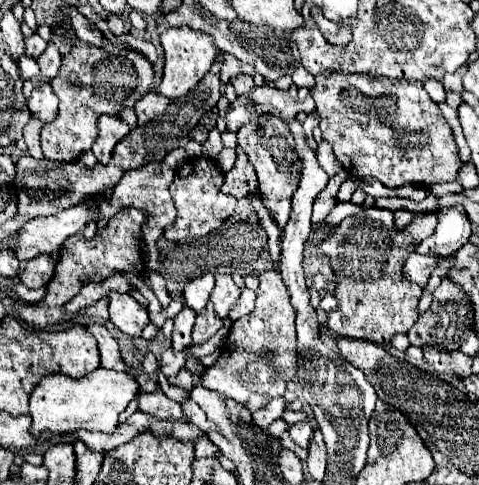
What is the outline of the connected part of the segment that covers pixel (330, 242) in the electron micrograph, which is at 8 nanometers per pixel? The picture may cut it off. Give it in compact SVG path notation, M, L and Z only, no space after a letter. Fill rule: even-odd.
M366 211L352 217L346 217L332 235L328 235L322 241L322 251L330 259L330 267L336 275L336 289L334 297L338 299L338 307L328 313L328 329L336 331L338 335L356 337L374 341L378 345L388 345L390 339L398 333L408 333L408 329L418 321L418 299L422 295L422 289L408 281L402 275L402 267L406 257L420 245L420 241L432 235L437 225L437 216L433 212L424 212L423 221L417 222L415 213L413 222L406 229L398 229L394 225L394 215L390 211Z

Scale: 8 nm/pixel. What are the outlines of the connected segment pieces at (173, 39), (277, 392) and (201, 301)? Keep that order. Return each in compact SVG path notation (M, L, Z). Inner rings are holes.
M182 25L182 27L170 27L166 33L162 33L160 43L162 43L164 55L166 55L164 79L162 79L160 87L156 87L154 91L164 97L170 97L170 99L184 97L202 79L202 75L210 69L210 65L218 53L214 39L202 31L194 31L188 25Z
M262 271L260 273L260 287L256 291L256 307L246 317L232 323L226 347L218 361L208 367L208 373L204 373L202 383L206 389L214 389L224 397L230 397L238 403L244 403L252 413L262 409L270 399L282 397L286 391L286 383L294 379L298 369L298 351L296 351L296 329L294 329L294 307L290 305L290 297L286 291L286 285L278 271Z
M206 273L206 275L200 275L200 277L192 279L192 281L184 287L186 305L188 305L190 309L194 309L196 313L200 313L200 311L206 307L212 289L214 289L214 275L212 275L212 273Z

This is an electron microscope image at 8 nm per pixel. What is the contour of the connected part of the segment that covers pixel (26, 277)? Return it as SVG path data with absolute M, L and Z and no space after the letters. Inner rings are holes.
M38 255L28 261L24 271L20 273L20 281L26 287L36 289L36 287L44 287L46 283L50 283L52 275L54 275L54 265L52 265L50 255Z

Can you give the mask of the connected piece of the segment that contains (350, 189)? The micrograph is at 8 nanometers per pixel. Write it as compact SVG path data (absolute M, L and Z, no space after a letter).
M344 179L344 183L340 185L340 191L338 191L338 201L350 201L350 197L352 197L352 193L356 191L356 181L354 179Z

